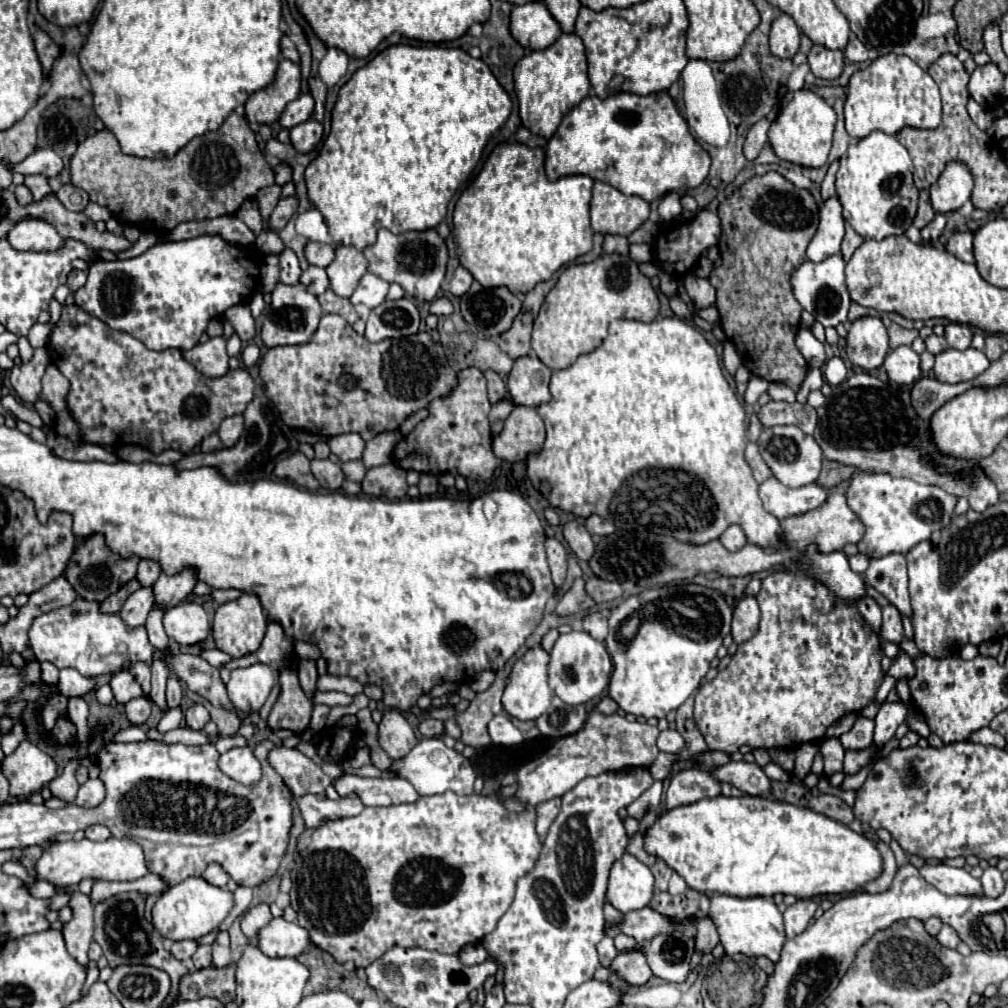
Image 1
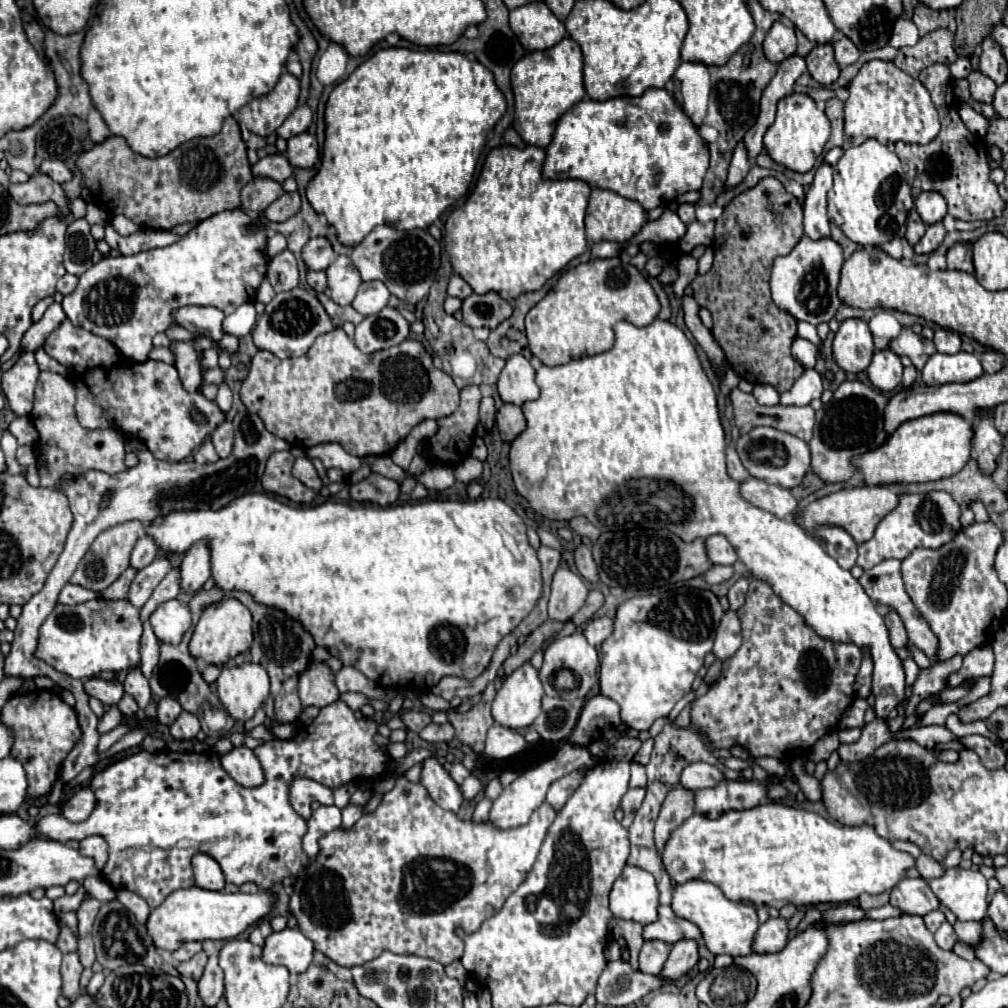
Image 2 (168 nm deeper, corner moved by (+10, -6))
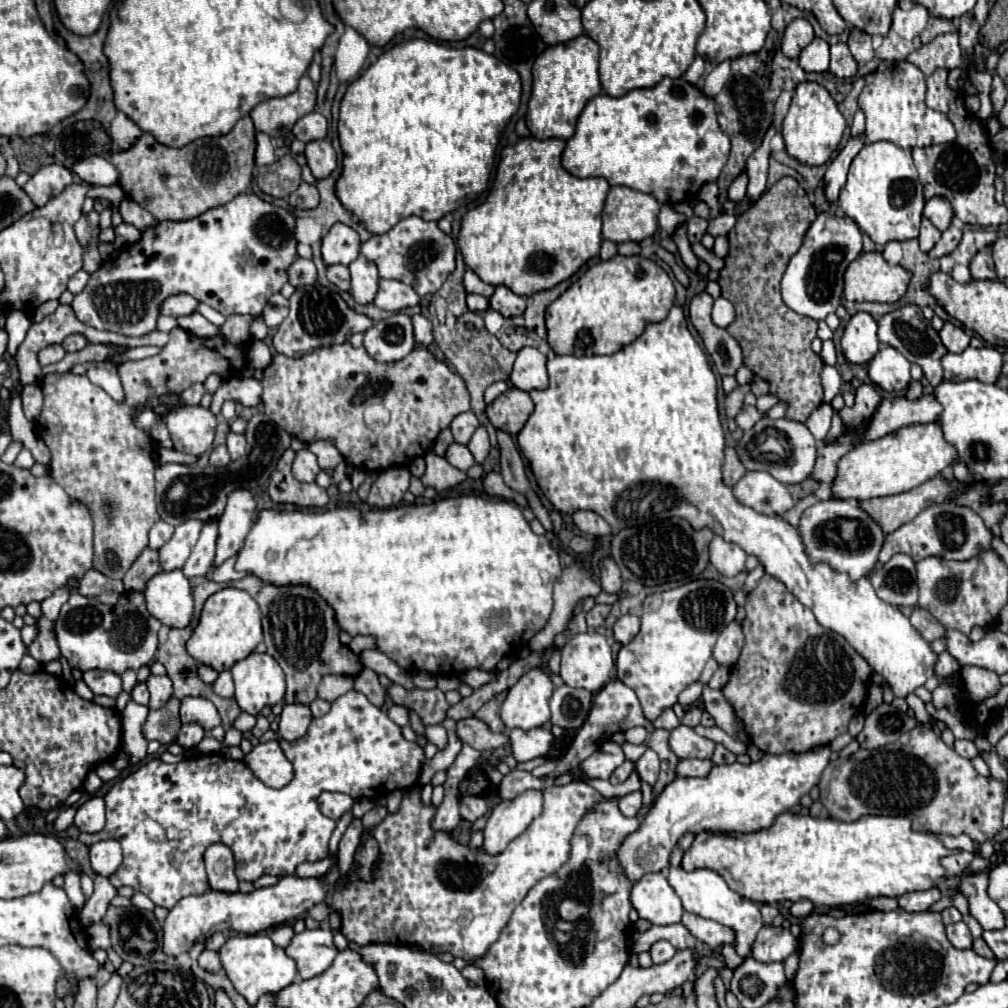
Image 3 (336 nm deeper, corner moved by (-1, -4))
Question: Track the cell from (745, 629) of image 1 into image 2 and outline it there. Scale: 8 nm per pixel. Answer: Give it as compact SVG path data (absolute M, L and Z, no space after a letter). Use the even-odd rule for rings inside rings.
M727 611L721 619L721 625L717 629L717 637L715 637L715 647L713 653L717 659L725 661L731 655L735 655L735 651L741 647L741 621L737 617L735 611Z

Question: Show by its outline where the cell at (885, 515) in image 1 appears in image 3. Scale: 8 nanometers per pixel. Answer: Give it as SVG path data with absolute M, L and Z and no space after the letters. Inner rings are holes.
M950 501L950 503L940 503L924 509L916 519L902 525L894 533L890 533L886 537L886 545L880 557L882 561L888 561L896 553L906 553L914 557L914 561L920 561L926 557L942 557L948 561L968 561L970 557L976 557L980 551L992 549L990 541L992 541L992 535L986 529L984 521L972 509L960 507L954 501Z

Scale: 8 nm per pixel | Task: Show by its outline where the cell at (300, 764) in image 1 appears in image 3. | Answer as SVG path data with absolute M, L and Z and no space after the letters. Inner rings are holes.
M326 791L326 793L322 793L318 797L318 805L320 805L320 811L326 817L338 821L346 811L352 809L354 799L350 795L344 795L344 793L330 793L330 791Z

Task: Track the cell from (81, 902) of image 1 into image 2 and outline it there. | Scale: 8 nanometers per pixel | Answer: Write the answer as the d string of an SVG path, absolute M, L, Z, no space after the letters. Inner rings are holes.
M77 951L65 953L65 955L63 955L63 965L61 965L61 975L63 975L63 995L69 997L71 1001L77 999L77 997L81 995L81 987L79 987L81 971L83 971L83 965L79 963Z

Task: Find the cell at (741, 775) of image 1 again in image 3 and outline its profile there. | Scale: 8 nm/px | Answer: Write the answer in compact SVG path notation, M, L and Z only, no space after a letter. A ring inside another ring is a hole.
M680 759L676 765L676 773L680 777L706 777L712 769L712 761L708 759Z

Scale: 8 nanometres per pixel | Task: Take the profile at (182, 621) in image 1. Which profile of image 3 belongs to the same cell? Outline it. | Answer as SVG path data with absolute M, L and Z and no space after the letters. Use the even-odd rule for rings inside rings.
M172 569L170 573L158 571L146 581L144 597L150 613L168 627L186 627L192 621L194 601L190 583L182 569Z

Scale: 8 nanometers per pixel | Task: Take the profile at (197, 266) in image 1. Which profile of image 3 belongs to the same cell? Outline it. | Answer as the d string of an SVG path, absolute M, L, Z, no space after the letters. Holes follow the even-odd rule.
M240 193L234 201L208 209L202 217L190 221L158 221L154 227L142 231L138 243L122 249L114 261L90 275L86 289L74 297L72 309L82 323L94 329L136 337L156 329L160 303L176 293L190 293L222 315L260 315L268 299L286 283L286 269L294 263L294 257L298 257L294 227L296 219L288 209L262 201L254 193Z

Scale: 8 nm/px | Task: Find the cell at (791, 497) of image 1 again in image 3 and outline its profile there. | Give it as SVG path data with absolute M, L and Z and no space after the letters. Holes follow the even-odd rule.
M748 471L732 491L738 503L764 515L780 515L794 505L788 487L766 471Z

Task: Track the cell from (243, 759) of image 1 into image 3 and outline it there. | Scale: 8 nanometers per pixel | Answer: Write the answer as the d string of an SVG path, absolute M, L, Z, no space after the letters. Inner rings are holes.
M278 741L260 743L244 757L244 763L254 771L254 775L270 787L284 787L292 781L294 769Z

